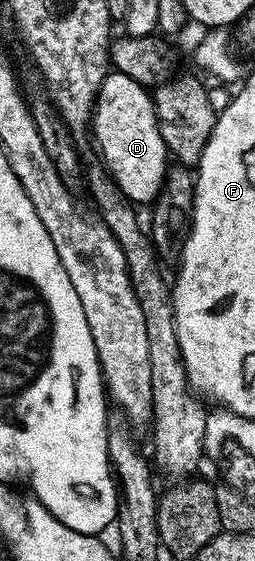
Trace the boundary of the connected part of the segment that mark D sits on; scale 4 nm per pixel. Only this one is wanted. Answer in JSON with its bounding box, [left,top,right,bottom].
[92,70,168,204]

